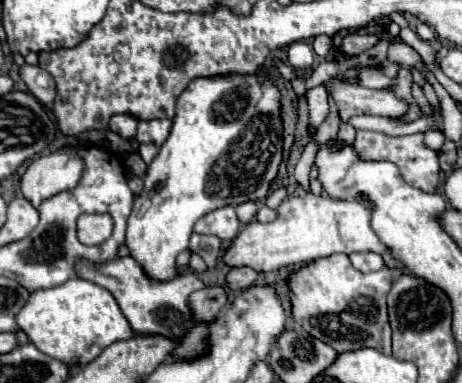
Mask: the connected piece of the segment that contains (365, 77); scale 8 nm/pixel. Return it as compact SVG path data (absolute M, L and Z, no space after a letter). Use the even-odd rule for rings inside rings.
M360 68L360 84L366 88L392 88L394 80L384 76L378 68Z

